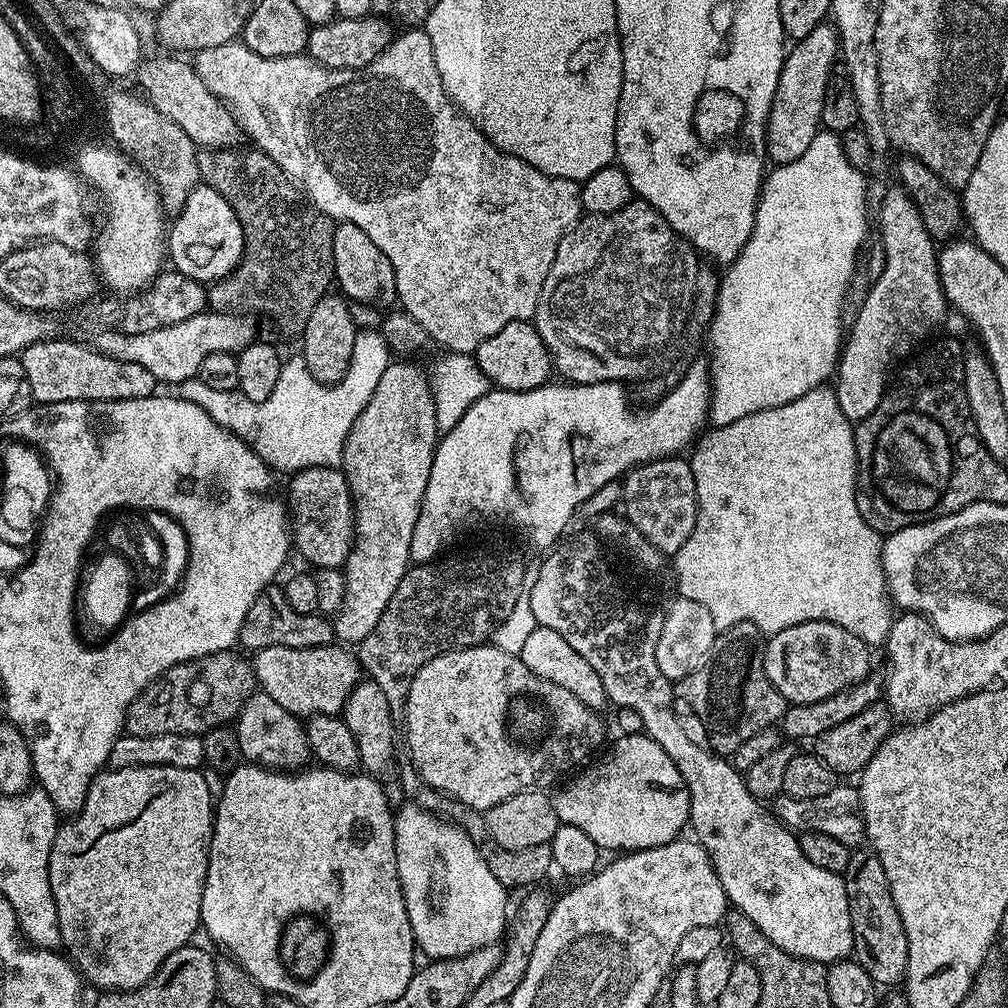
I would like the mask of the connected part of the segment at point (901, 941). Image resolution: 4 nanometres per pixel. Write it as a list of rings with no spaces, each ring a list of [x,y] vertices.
[[[860,850],[852,852],[850,862],[842,874],[850,902],[854,958],[862,966],[862,970],[870,974],[870,978],[877,986],[896,986],[903,981],[904,971],[908,965],[906,930],[902,926],[898,906],[894,906],[890,882],[886,882],[886,870],[882,870],[882,862],[871,850],[858,851]]]

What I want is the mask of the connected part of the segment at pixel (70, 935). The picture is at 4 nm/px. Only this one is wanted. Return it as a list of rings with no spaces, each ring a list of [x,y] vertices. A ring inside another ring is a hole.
[[[129,763],[127,766],[112,766],[107,770],[101,770],[99,774],[90,782],[90,790],[86,794],[83,804],[80,805],[80,811],[75,813],[74,818],[69,824],[61,823],[56,829],[56,841],[50,850],[50,890],[54,894],[54,906],[58,906],[58,930],[60,931],[60,942],[63,951],[69,960],[72,961],[77,972],[85,981],[88,980],[94,987],[100,988],[104,992],[129,992],[135,988],[141,988],[144,984],[149,984],[154,978],[154,974],[162,966],[162,962],[166,962],[166,958],[170,958],[170,954],[174,954],[174,950],[186,947],[193,939],[196,928],[201,927],[200,911],[202,910],[202,890],[206,882],[206,870],[208,869],[208,855],[210,854],[210,842],[212,841],[212,822],[214,819],[214,798],[210,794],[206,786],[205,779],[200,768],[179,768],[178,766],[170,766],[169,764],[134,764]]]

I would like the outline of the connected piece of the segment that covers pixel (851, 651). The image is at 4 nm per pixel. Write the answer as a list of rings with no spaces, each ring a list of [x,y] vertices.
[[[815,620],[771,633],[764,646],[764,665],[770,682],[788,704],[813,704],[869,679],[868,652],[869,645],[850,630],[842,630],[834,622]]]

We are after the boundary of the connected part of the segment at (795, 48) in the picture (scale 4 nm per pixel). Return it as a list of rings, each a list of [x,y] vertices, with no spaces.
[[[828,22],[814,26],[806,38],[795,41],[787,49],[768,119],[768,160],[773,165],[802,158],[802,153],[810,147],[810,142],[814,142],[817,132],[821,131],[822,102],[826,98],[826,86],[837,67],[839,54],[840,36]]]

